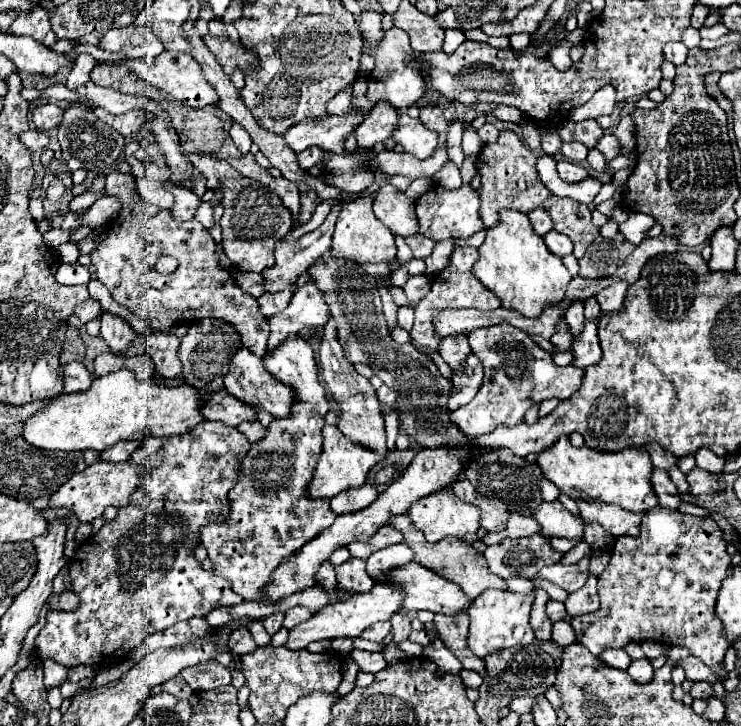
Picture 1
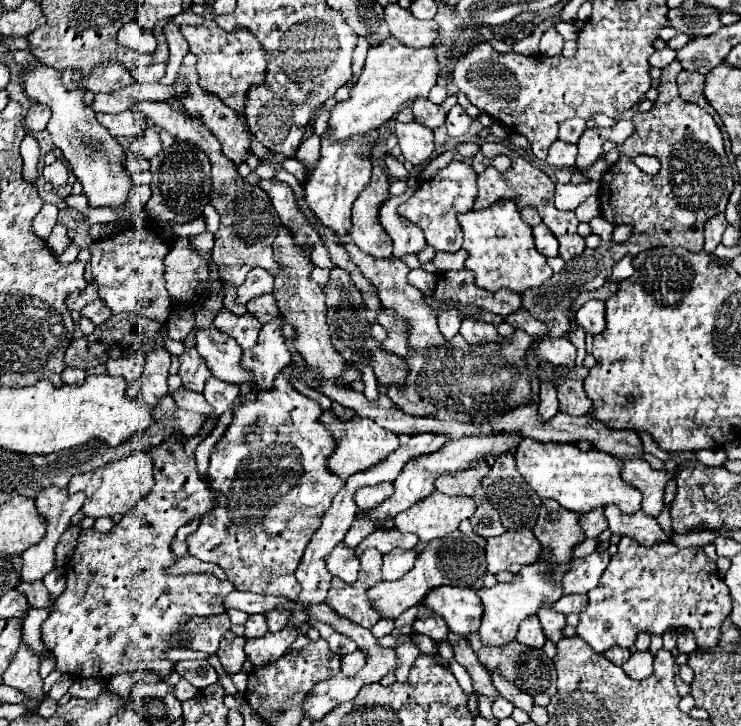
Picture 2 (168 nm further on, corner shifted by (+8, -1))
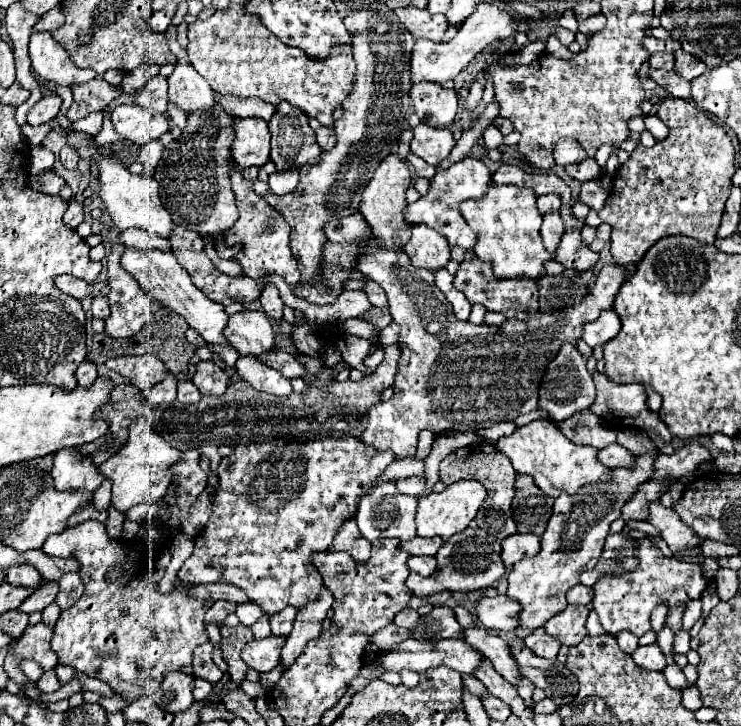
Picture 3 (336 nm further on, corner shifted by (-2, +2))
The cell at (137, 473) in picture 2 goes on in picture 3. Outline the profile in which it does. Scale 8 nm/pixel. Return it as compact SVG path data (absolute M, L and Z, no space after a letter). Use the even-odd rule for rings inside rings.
M138 417L130 425L128 443L114 457L110 457L98 467L98 471L112 481L112 507L126 513L130 507L140 503L158 503L166 495L172 481L170 465L174 465L180 455L180 451L176 451L158 433L150 429L144 417Z

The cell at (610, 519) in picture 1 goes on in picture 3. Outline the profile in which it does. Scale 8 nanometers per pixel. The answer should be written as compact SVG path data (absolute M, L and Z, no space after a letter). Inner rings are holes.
M658 501L648 505L648 523L660 531L662 539L672 551L692 549L702 543L702 539L696 537L696 533L686 523L682 523L674 509L662 507Z

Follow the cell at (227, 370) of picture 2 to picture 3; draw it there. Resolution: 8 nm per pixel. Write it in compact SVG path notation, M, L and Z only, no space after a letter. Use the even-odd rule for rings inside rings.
M126 249L122 255L122 267L142 285L142 289L146 293L150 293L150 297L158 299L164 307L170 307L172 311L176 311L178 315L182 315L186 319L186 323L196 329L196 333L208 343L208 345L222 345L222 347L232 347L226 341L224 329L226 329L226 321L228 321L228 313L224 311L224 305L208 299L192 281L190 275L180 267L180 263L176 261L176 257L172 253L164 253L158 249L146 249L146 251L134 251L134 249Z

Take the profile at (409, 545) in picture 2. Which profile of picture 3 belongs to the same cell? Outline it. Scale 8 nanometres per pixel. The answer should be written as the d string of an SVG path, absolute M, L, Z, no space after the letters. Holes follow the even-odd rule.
M414 537L406 543L400 543L398 547L410 555L436 555L436 551L440 549L442 545L442 539L440 537L430 537L430 539L420 539L420 537Z

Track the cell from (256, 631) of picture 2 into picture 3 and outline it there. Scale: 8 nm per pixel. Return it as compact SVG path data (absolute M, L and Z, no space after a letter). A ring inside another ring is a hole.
M262 615L252 627L252 633L254 633L254 639L264 639L270 635L270 623L268 623L268 615Z

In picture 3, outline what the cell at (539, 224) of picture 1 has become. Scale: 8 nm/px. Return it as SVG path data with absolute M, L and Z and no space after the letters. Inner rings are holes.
M554 195L538 197L538 211L540 211L542 215L552 213L552 211L558 211L558 209L560 209L560 197L554 197Z

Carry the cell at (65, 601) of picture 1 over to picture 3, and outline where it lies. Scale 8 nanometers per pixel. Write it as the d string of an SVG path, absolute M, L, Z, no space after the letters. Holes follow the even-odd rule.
M12 565L10 569L6 569L6 579L10 585L28 589L40 589L44 585L42 575L32 565Z

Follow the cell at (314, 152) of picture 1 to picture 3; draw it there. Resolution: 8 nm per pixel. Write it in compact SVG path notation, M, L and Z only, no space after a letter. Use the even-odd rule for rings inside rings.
M320 127L316 131L316 139L318 139L318 145L322 151L330 151L336 143L336 135L334 135L334 129L328 129L328 127Z

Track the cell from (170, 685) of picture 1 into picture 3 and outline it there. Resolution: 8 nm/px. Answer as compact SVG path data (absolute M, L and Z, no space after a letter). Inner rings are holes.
M196 677L196 681L194 681L194 699L196 701L204 701L210 693L212 693L212 685L208 683L208 681L202 681L202 679L198 679Z

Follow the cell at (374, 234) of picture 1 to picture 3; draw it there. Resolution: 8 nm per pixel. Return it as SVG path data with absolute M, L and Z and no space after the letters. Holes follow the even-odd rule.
M388 155L378 169L374 171L374 177L370 179L370 183L366 185L364 193L362 193L362 201L360 201L360 213L366 219L366 223L372 227L374 237L382 237L382 241L386 241L386 249L396 251L398 245L404 245L410 239L410 225L406 225L404 221L404 207L406 203L406 189L412 185L412 175L410 175L410 167L398 159L396 155Z

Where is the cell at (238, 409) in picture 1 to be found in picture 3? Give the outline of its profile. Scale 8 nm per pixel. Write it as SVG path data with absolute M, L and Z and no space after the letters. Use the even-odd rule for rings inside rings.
M182 381L178 383L178 401L182 403L198 403L202 399L202 393L192 381Z

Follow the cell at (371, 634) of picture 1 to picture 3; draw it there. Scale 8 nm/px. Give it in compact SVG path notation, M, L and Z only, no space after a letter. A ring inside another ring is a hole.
M404 609L394 617L394 623L398 627L406 627L406 629L414 629L420 623L420 613L412 611L412 609Z

